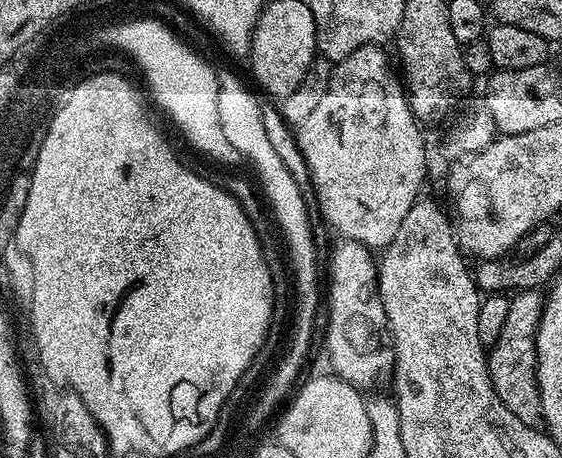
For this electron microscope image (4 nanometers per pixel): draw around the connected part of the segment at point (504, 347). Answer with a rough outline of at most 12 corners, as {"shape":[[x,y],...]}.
{"shape":[[545,295],[510,298],[487,351],[498,400],[535,430],[544,426],[536,333]]}

